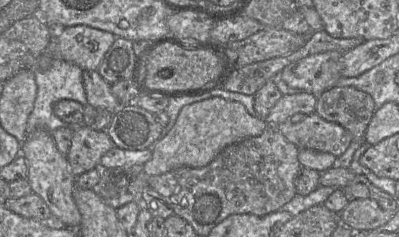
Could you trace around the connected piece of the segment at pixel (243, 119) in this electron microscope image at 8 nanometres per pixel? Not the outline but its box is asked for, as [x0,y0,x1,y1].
[144,97,268,175]

